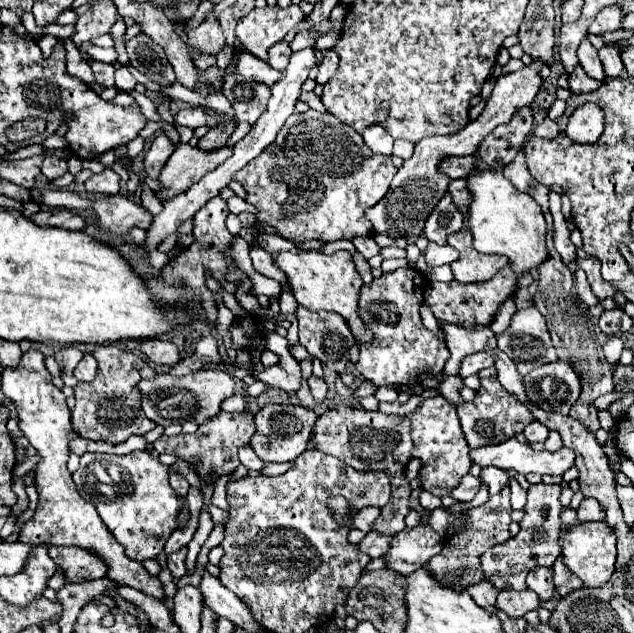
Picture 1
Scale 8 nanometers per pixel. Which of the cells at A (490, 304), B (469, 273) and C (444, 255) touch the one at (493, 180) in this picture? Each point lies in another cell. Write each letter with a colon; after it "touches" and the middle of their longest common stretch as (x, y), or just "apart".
A: touches (513, 270)
B: touches (484, 252)
C: apart

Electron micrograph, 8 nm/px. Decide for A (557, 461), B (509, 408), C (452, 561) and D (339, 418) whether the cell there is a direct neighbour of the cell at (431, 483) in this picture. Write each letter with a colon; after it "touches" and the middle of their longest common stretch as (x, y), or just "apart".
A: touches (470, 455)
B: touches (461, 428)
C: apart
D: touches (410, 436)

